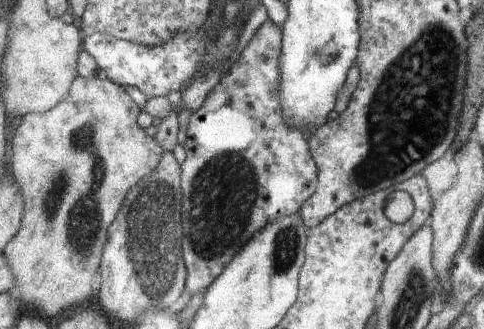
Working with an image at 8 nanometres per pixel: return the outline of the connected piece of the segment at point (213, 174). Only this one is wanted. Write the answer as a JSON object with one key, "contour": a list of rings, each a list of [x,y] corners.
{"contour":[[[267,20],[253,33],[229,73],[223,75],[203,105],[189,117],[184,145],[186,159],[181,163],[183,259],[189,270],[186,302],[218,279],[251,236],[279,215],[298,212],[317,187],[318,166],[310,147],[300,127],[287,123],[279,103],[279,53],[282,53],[282,29]]]}

